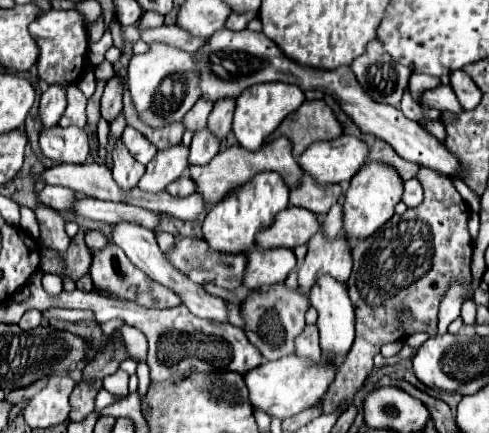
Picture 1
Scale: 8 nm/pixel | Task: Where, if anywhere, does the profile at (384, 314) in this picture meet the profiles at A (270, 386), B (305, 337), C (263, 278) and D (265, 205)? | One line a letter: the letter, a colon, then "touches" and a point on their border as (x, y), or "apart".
A: touches (332, 380)
B: apart
C: apart
D: apart

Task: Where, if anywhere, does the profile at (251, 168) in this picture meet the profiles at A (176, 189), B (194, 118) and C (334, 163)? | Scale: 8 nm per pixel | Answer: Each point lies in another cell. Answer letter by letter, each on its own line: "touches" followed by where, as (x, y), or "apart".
A: touches (192, 181)
B: apart
C: touches (299, 165)

